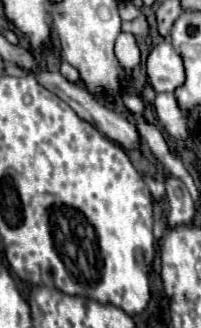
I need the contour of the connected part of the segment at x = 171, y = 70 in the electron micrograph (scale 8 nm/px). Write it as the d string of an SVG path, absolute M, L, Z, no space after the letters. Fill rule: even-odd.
M163 41L153 47L147 57L147 77L149 85L161 91L175 91L185 83L185 67L181 55L169 41Z

